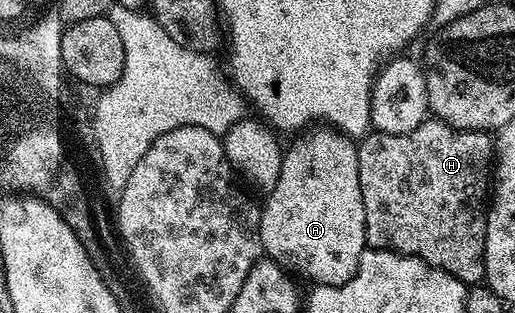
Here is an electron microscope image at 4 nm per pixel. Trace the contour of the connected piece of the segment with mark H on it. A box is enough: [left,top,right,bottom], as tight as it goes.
[357,117,494,285]

